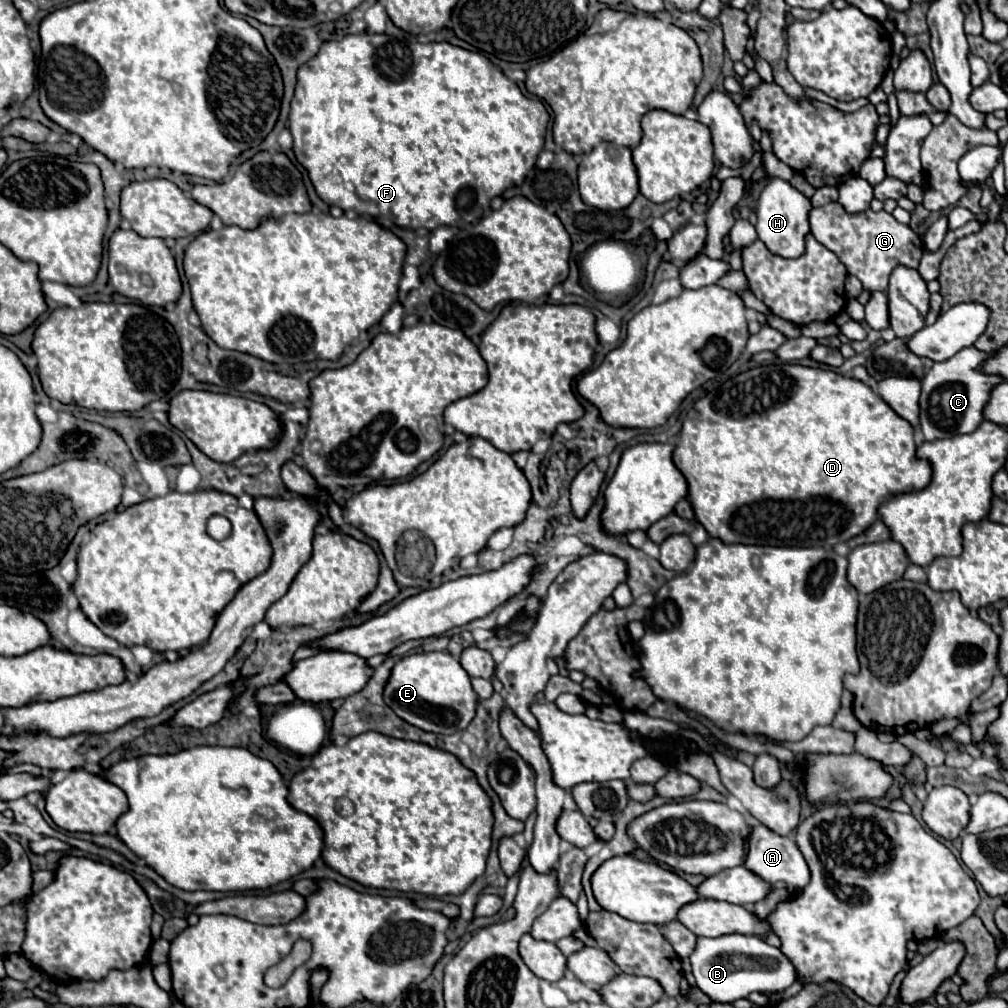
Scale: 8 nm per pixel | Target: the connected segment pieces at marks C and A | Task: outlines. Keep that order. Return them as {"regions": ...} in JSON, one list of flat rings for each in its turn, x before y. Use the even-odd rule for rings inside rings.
{"regions":[[[975,346,963,348,953,358,933,364,921,382,921,430,927,442,939,438,953,438,955,434,971,434,983,422,983,408,989,400,993,386,1003,382,999,376,989,376,979,372,979,366,991,354,979,352]],[[759,822,749,824,749,826,751,826,751,834,747,836,747,856,745,856,743,866,747,870,751,870,753,874,759,874,759,878,763,878,767,884,775,884,777,880,783,880,791,894,799,892,809,882,809,868,803,860,803,854,797,848,797,844,789,836,783,838]]]}

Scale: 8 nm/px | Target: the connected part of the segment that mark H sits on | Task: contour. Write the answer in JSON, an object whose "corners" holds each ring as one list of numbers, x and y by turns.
{"corners":[[771,178,769,184,763,188,759,202,757,202,757,236,763,240,769,252,781,258,799,258,805,254,805,238,811,232,807,214,811,210,809,198,805,198,799,190,795,190,789,182,781,178]]}

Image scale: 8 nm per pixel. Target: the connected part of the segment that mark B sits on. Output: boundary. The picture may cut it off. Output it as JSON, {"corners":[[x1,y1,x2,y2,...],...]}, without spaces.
{"corners":[[725,934,717,938,697,938,695,950,689,956,697,988,713,1002,735,1002,747,998,751,992,771,994,789,988,797,980,797,972,789,958,759,936,753,934]]}

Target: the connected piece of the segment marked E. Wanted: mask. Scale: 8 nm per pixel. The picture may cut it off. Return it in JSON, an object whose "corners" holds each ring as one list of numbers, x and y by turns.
{"corners":[[421,652,401,658,391,670,383,700,411,726,435,734,455,734,465,730,473,720,477,706,477,694,471,688,469,674,449,652]]}

